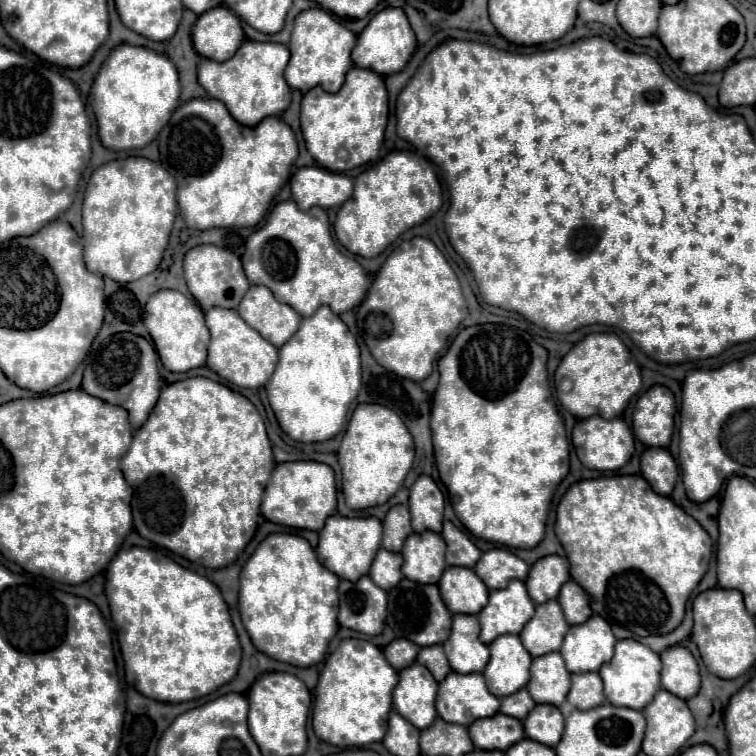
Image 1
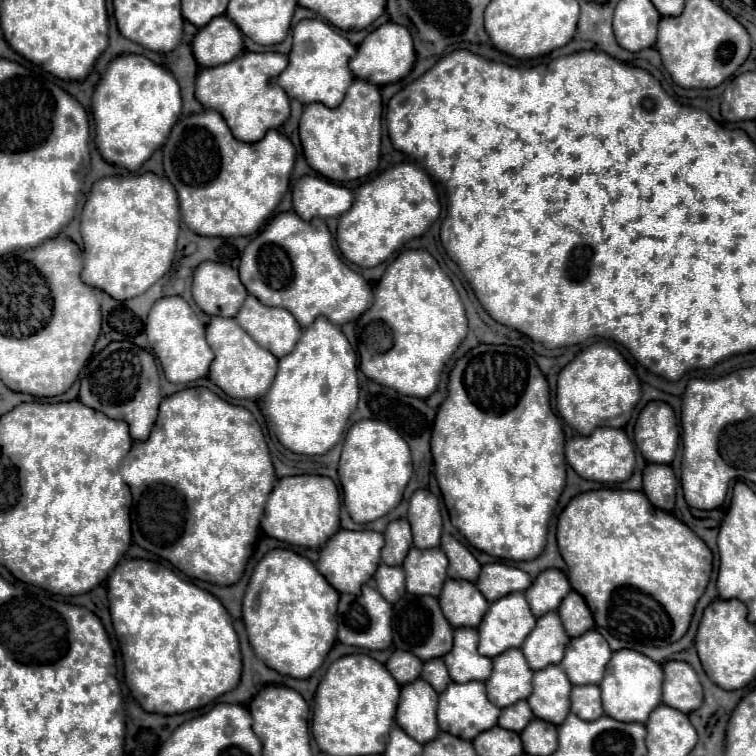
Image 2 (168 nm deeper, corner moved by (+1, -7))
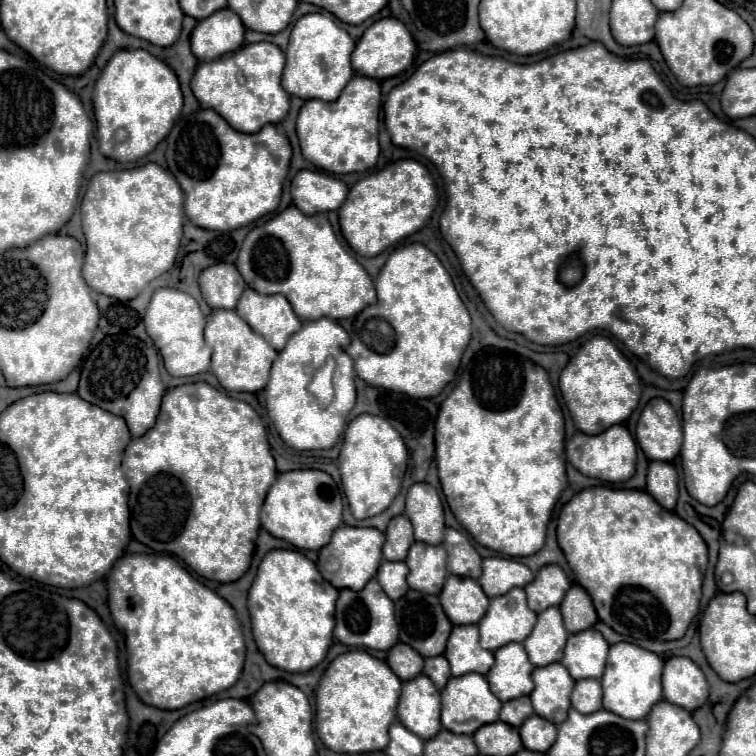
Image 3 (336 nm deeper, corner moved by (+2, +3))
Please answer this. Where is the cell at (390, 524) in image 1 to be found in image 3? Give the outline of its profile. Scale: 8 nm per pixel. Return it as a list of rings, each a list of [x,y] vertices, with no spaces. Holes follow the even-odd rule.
[[[400,514],[394,516],[386,528],[386,544],[384,544],[384,558],[386,560],[404,560],[408,554],[408,546],[412,546],[412,524],[410,520]]]

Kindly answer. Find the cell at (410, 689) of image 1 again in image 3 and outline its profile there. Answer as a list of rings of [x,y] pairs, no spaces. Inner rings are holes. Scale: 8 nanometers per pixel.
[[[418,674],[402,684],[398,720],[424,740],[440,732],[440,690],[428,676]]]

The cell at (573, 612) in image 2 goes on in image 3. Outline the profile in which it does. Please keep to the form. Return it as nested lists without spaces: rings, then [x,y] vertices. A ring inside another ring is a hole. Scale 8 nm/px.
[[[578,584],[570,586],[568,594],[564,596],[564,602],[560,604],[560,610],[564,616],[564,626],[572,634],[586,630],[588,626],[594,626],[598,622],[592,600],[588,598],[586,590]]]

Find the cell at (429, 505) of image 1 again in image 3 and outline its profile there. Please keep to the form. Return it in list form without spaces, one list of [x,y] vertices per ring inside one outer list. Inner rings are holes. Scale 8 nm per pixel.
[[[426,482],[412,484],[406,494],[406,512],[418,542],[440,544],[444,538],[444,508],[434,486]]]

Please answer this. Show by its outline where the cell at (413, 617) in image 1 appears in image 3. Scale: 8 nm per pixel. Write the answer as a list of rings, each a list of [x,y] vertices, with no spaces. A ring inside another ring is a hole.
[[[408,590],[406,596],[396,602],[396,620],[400,626],[400,642],[412,646],[422,656],[436,656],[436,654],[444,652],[444,646],[446,646],[450,630],[452,630],[452,622],[444,614],[444,610],[438,602],[438,596]]]

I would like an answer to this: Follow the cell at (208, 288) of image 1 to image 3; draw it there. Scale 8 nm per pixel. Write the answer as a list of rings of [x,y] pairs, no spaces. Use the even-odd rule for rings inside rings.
[[[214,264],[202,270],[200,290],[210,308],[234,308],[242,296],[246,282],[234,264]]]

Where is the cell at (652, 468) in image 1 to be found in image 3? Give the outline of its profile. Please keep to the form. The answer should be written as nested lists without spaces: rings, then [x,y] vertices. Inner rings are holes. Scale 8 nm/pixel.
[[[652,460],[648,464],[648,482],[646,492],[660,502],[666,510],[674,510],[676,498],[678,498],[678,474],[670,462],[658,462]]]

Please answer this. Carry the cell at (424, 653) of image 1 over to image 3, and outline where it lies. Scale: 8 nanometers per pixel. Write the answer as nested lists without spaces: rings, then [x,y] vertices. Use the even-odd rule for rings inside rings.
[[[432,656],[424,660],[424,674],[428,674],[428,678],[432,678],[432,682],[436,682],[436,686],[444,688],[448,678],[450,678],[450,666],[448,660],[444,656]]]

